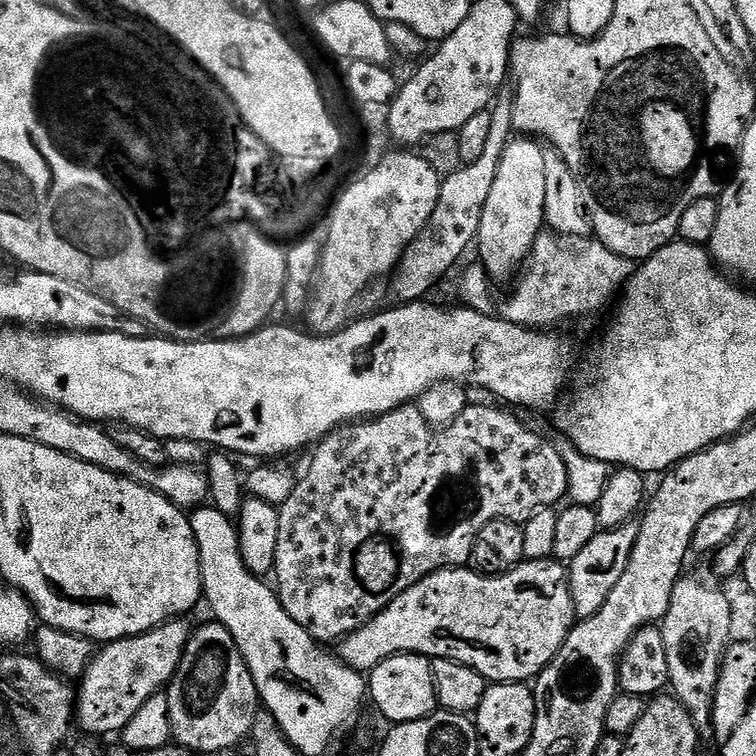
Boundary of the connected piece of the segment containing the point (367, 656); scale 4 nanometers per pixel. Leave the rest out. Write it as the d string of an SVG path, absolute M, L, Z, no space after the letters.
M552 558L546 560L525 560L522 564L517 564L504 570L501 576L479 576L478 573L471 572L470 569L471 567L468 566L443 568L422 577L417 584L410 586L402 594L398 594L377 616L373 616L371 620L365 620L359 628L356 628L349 636L345 636L343 640L339 641L338 648L340 649L338 649L338 655L342 663L350 666L358 673L367 674L372 671L374 666L378 666L378 662L382 662L386 658L413 652L415 656L426 656L437 660L456 660L459 664L470 666L478 674L482 674L484 680L493 684L518 684L535 681L541 670L558 654L558 650L562 650L569 632L572 631L574 613L565 565Z

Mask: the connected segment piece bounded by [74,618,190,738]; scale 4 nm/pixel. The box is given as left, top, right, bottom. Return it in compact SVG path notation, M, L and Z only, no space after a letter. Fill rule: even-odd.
M183 619L170 620L166 624L159 624L157 628L152 628L144 632L141 636L128 636L124 640L113 640L105 643L104 648L95 653L92 661L88 664L79 677L80 693L77 691L74 696L74 720L84 732L96 736L92 738L104 738L107 732L123 733L125 726L142 708L150 697L157 695L165 686L172 681L172 675L180 664L180 658L184 653L184 647L190 635L189 625L184 625Z

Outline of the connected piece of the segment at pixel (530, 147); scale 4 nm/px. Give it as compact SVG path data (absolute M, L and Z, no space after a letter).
M513 138L502 150L490 198L482 210L482 222L474 241L480 247L480 260L489 281L511 281L521 271L531 254L536 236L545 229L546 210L546 158L545 149L539 148L532 138Z

